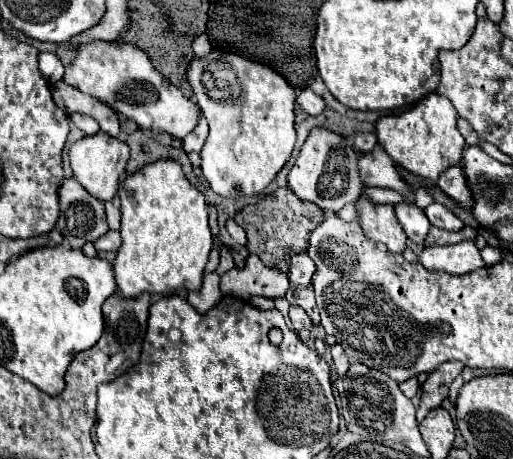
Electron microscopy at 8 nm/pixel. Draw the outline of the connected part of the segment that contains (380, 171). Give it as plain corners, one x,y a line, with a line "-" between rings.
376,144
370,154
360,156
358,160
360,180
366,186
380,186
380,188
394,188
398,192
404,192
408,203
412,202
412,189
400,178
398,170
394,168
392,158
386,154
386,150

